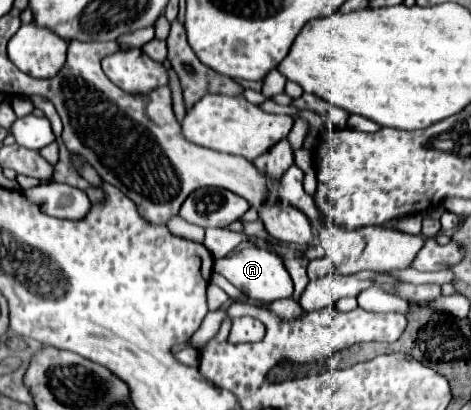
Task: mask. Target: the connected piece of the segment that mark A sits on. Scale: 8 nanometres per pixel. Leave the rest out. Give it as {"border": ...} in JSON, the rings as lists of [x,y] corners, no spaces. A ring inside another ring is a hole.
{"border":[[[243,248],[239,252],[233,252],[231,256],[225,258],[215,258],[213,270],[217,270],[219,274],[223,274],[239,292],[243,292],[245,296],[249,296],[255,302],[275,302],[281,298],[291,298],[293,294],[293,282],[289,272],[283,266],[283,260],[275,254],[271,254],[269,250],[263,248]]]}

